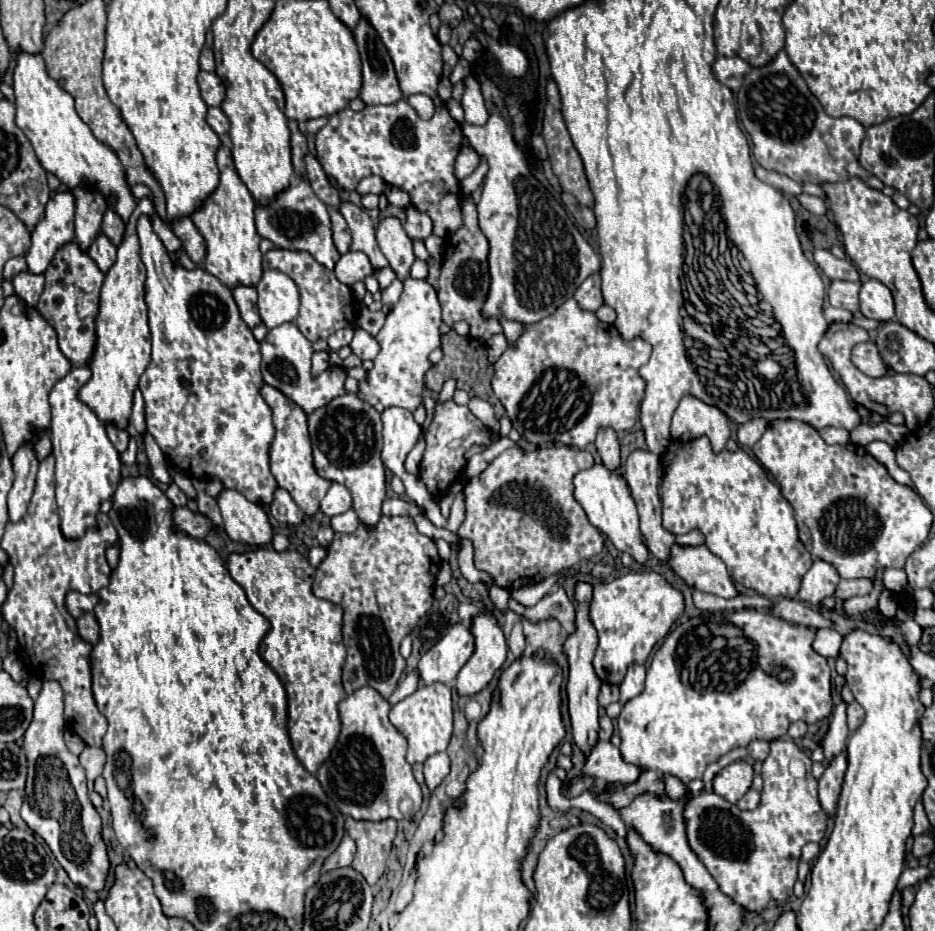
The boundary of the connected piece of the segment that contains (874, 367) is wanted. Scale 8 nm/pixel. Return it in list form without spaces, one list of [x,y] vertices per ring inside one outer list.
[[[872,341],[860,343],[860,345],[854,347],[852,363],[862,373],[866,373],[868,377],[884,377],[888,373],[888,367],[882,361],[882,357],[880,357],[880,353],[878,353],[878,349],[876,349],[876,345]]]

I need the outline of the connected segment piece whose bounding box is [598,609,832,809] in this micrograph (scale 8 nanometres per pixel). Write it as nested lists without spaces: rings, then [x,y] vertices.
[[[742,609],[742,611],[716,611],[716,613],[702,613],[698,617],[692,617],[688,619],[686,623],[680,623],[666,639],[664,643],[660,645],[660,649],[654,653],[652,657],[652,663],[648,667],[648,673],[646,673],[646,689],[636,695],[634,699],[630,699],[624,707],[622,707],[622,713],[618,717],[618,731],[620,731],[620,737],[622,737],[622,743],[620,743],[620,751],[622,751],[622,757],[628,761],[628,763],[634,763],[638,767],[644,769],[642,777],[634,783],[634,785],[628,785],[628,787],[616,787],[616,785],[606,785],[606,789],[600,791],[600,801],[606,801],[610,803],[612,807],[620,809],[620,807],[626,807],[630,805],[630,801],[640,795],[640,793],[654,793],[654,795],[660,795],[662,797],[662,783],[660,779],[664,775],[674,775],[678,779],[682,779],[684,783],[690,783],[692,779],[696,777],[702,777],[704,769],[708,763],[720,759],[720,755],[726,755],[728,751],[736,749],[736,747],[746,747],[750,741],[754,739],[762,739],[762,741],[774,741],[774,739],[780,739],[786,735],[788,731],[788,725],[794,723],[794,721],[804,721],[804,723],[818,723],[820,719],[826,719],[830,713],[832,713],[832,679],[830,679],[830,667],[828,667],[828,661],[818,655],[814,649],[812,649],[812,641],[814,641],[814,629],[808,629],[808,627],[802,627],[802,625],[794,625],[794,623],[786,623],[784,619],[778,619],[766,611],[756,611],[756,609]]]

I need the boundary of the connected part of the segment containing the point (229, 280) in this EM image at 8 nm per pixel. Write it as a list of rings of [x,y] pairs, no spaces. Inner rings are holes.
[[[220,147],[216,159],[218,159],[218,169],[220,169],[220,185],[204,201],[202,209],[198,209],[192,215],[192,221],[204,235],[206,247],[208,247],[204,265],[206,265],[208,273],[218,277],[230,289],[234,289],[238,285],[252,287],[262,277],[262,253],[258,249],[262,237],[256,233],[256,225],[254,225],[256,201],[250,195],[250,191],[246,189],[246,185],[240,181],[238,173],[234,169],[234,163],[232,163],[230,149]]]

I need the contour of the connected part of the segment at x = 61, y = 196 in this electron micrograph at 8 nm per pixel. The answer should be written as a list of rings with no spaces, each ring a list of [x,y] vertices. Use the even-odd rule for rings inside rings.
[[[70,191],[56,193],[48,205],[44,219],[32,233],[32,247],[26,255],[28,271],[44,275],[56,251],[74,239],[74,195]]]

